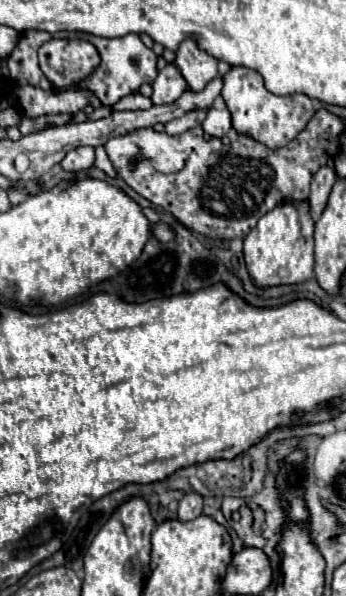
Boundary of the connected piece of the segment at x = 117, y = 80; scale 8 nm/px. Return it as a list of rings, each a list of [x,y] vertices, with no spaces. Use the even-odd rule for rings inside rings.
[[[83,33],[81,38],[89,40],[99,50],[101,64],[99,64],[99,70],[89,74],[75,88],[89,90],[91,94],[95,94],[101,100],[101,104],[111,106],[119,98],[123,98],[127,94],[135,94],[141,88],[141,84],[145,84],[145,82],[151,84],[155,80],[155,76],[157,76],[157,66],[155,66],[157,54],[151,48],[147,48],[137,34],[127,34],[123,38],[101,38],[101,36]]]

